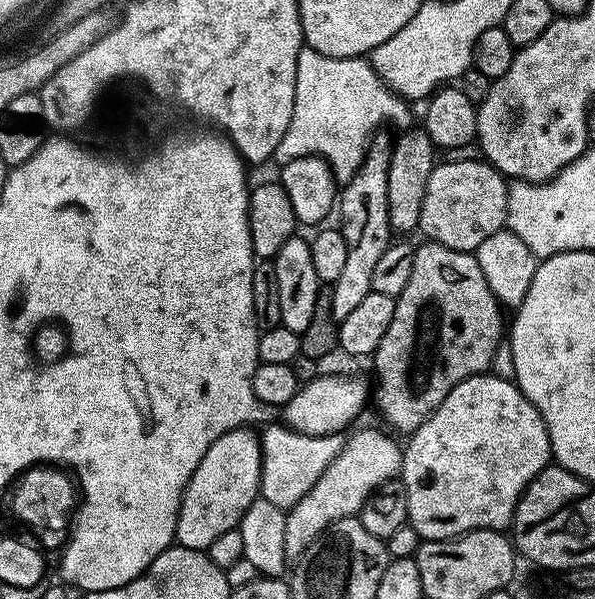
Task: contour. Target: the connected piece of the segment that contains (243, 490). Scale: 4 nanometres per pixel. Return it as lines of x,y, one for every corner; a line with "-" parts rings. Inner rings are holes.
242,427
235,431
227,431
227,435
219,435
219,439
215,439
215,443
211,443
211,447
207,447
207,455
203,455
203,459
199,463
199,467
195,467
195,471
191,475
191,479
187,483
185,492
181,495
181,512
177,514
177,536
176,544
187,547
188,549
208,550
211,543
215,543
215,539
219,539
219,535
223,535
223,531
231,531
238,528
243,519
243,515
247,511
247,507
251,507
251,503
258,500
261,492
261,439
260,436
249,427

